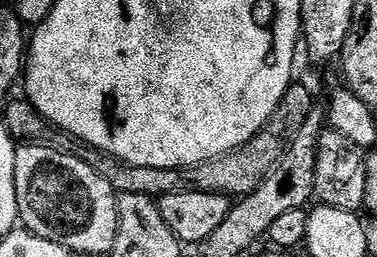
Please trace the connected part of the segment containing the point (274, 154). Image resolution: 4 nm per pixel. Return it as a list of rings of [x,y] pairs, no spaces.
[[[294,83],[287,87],[283,99],[279,99],[279,107],[271,111],[271,119],[263,123],[263,127],[247,143],[243,143],[237,149],[232,149],[230,153],[219,155],[210,161],[204,161],[198,165],[188,165],[187,167],[139,167],[138,165],[128,165],[126,161],[120,161],[117,157],[106,155],[103,150],[91,147],[86,141],[75,140],[69,133],[61,133],[60,144],[65,147],[71,146],[74,157],[78,157],[91,171],[103,175],[107,183],[117,194],[127,195],[147,195],[154,199],[163,195],[179,195],[183,191],[207,191],[208,193],[218,193],[230,199],[240,199],[251,195],[263,179],[277,166],[279,159],[285,154],[285,149],[289,146],[293,136],[307,123],[307,115],[315,108],[313,93],[305,85]]]

